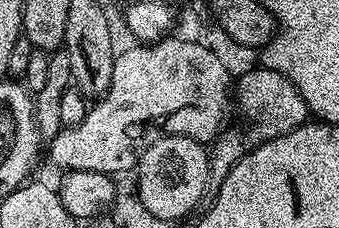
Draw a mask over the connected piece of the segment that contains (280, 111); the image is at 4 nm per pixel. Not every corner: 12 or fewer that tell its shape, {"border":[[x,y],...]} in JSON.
{"border":[[251,68],[233,84],[240,132],[210,145],[207,192],[241,158],[308,123],[287,76]]}

